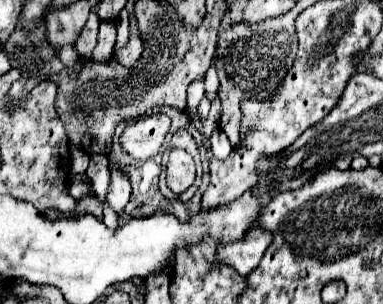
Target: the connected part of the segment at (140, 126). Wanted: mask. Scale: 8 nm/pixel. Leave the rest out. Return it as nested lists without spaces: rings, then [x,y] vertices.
[[[160,115],[142,117],[134,125],[128,125],[122,135],[122,147],[136,159],[150,159],[160,153],[170,123],[164,123]]]

